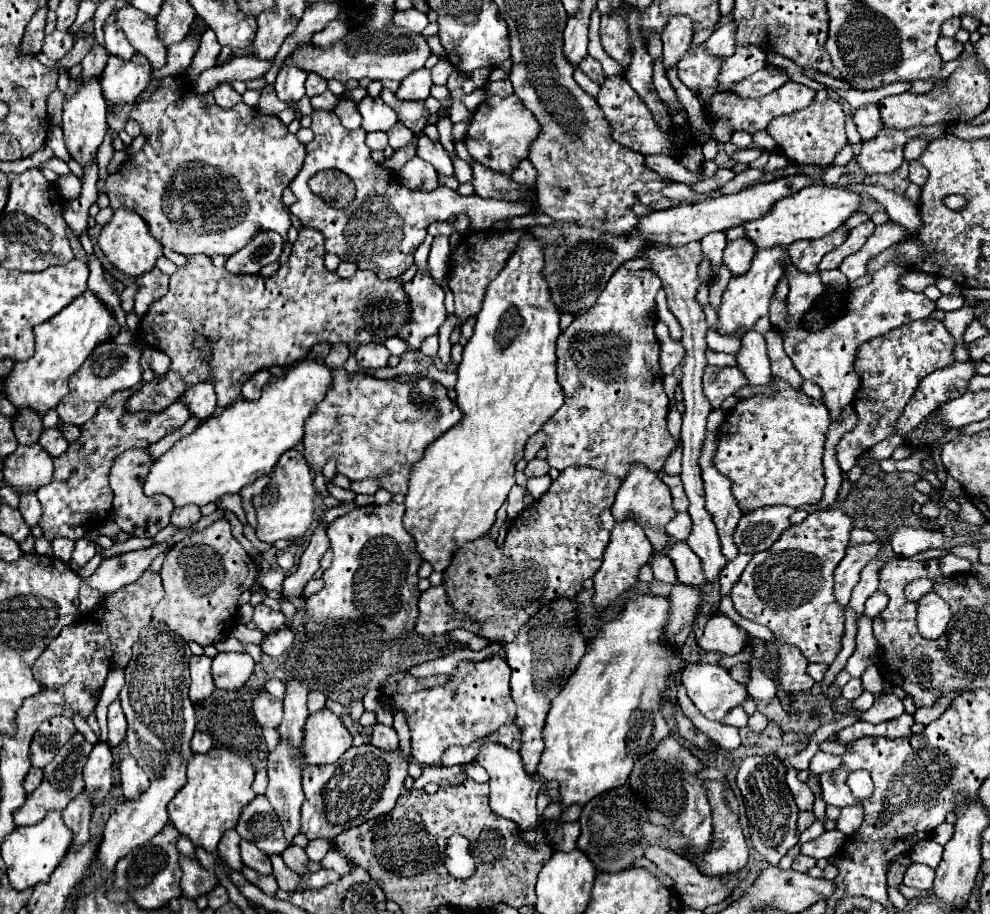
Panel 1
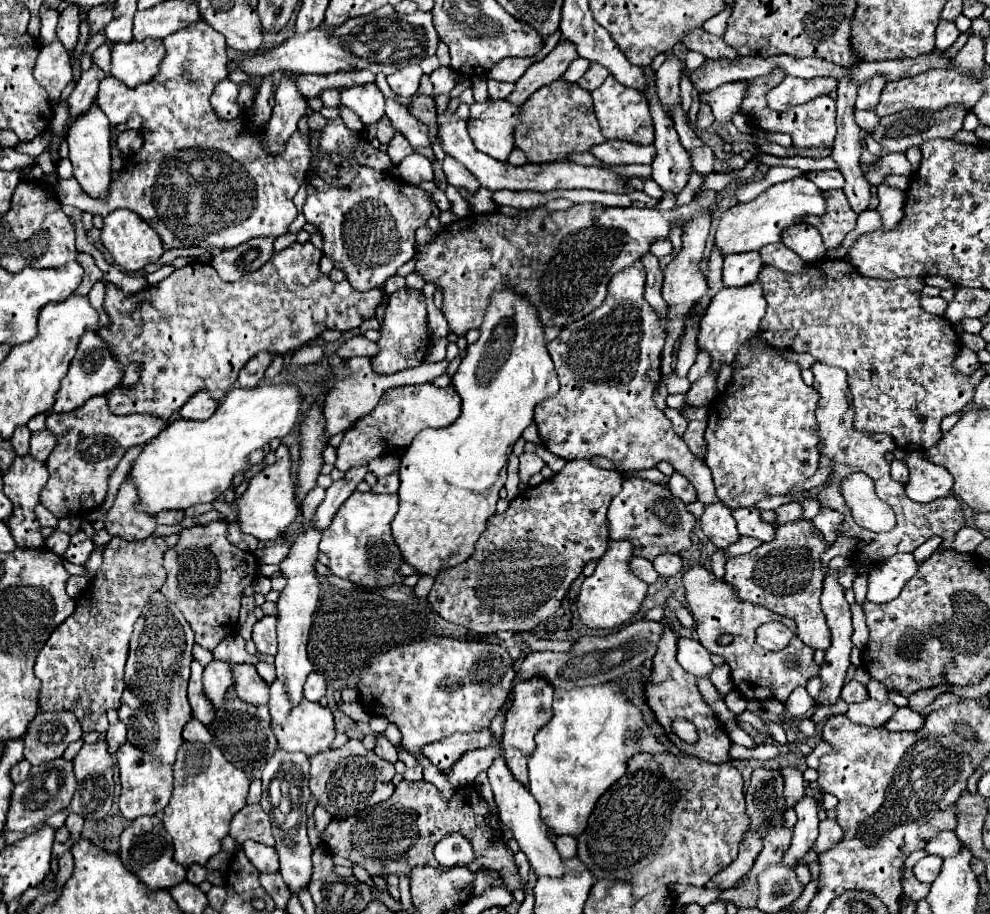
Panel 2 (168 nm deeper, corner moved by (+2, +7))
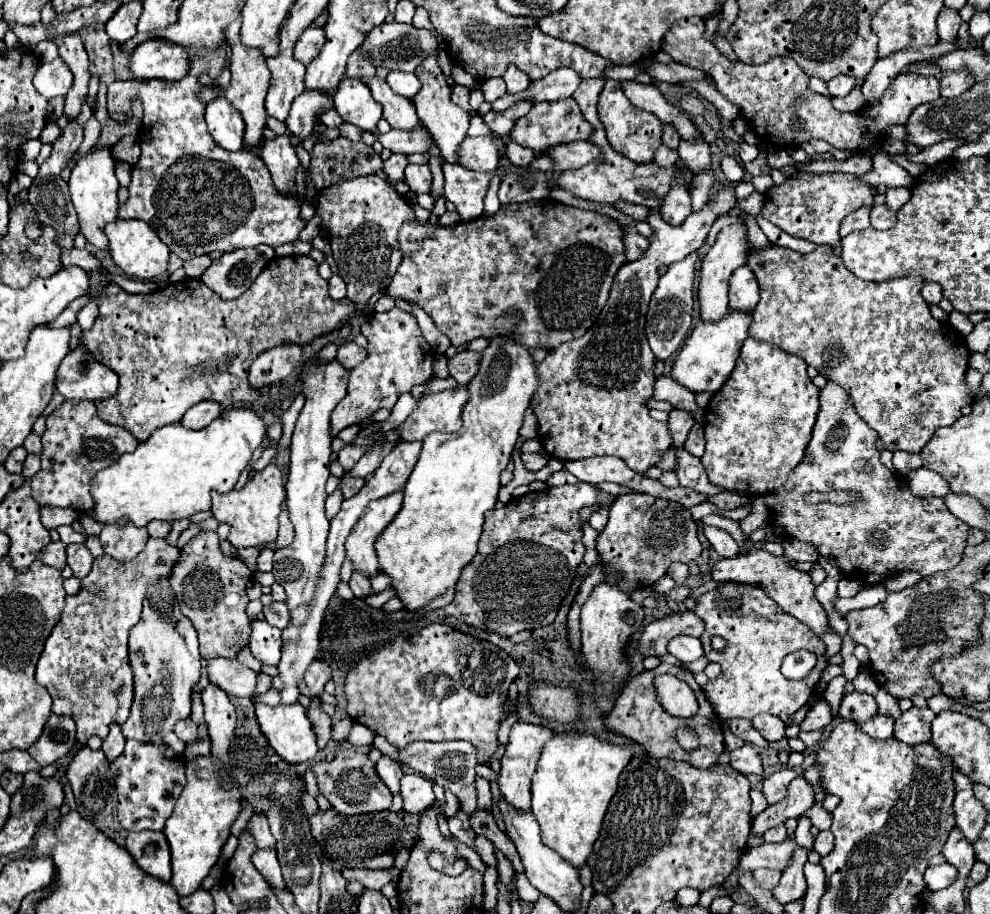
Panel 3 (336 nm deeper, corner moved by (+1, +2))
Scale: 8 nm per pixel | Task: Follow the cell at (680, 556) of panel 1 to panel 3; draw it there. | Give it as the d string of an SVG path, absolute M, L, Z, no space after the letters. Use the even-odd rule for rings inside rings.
M723 583L717 589L697 597L695 603L697 605L693 613L705 623L705 633L701 635L705 655L709 661L717 661L723 669L719 679L709 681L703 687L715 713L721 719L751 719L759 713L771 713L781 717L789 725L791 715L807 703L821 671L827 667L825 643L811 631L807 631L801 621L795 621L795 617L783 613L783 609L779 609L779 605L775 605L761 589L755 589L751 585ZM713 635L727 639L725 651L713 651ZM797 649L809 649L811 653L815 653L817 665L805 679L789 681L781 675L779 667L785 653L793 653Z

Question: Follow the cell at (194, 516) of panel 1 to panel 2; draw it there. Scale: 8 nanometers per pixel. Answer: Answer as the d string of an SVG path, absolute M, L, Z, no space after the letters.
M174 510L156 514L158 524L178 524L178 522L182 522L182 518L184 518L184 512L174 512Z

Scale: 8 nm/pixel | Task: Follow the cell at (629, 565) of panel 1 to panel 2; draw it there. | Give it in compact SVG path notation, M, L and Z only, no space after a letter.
M622 540L622 542L610 542L610 550L600 558L596 570L592 576L588 576L582 582L580 594L578 594L578 616L580 622L592 630L600 628L618 628L640 610L642 600L646 598L648 584L636 578L628 566L628 560L632 558L632 544Z

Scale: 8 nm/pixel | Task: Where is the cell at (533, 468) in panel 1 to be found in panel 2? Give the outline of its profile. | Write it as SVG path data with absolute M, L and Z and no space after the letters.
M522 454L520 456L520 480L522 480L522 486L520 490L524 490L528 486L528 478L538 474L544 466L544 460L538 456L538 454Z

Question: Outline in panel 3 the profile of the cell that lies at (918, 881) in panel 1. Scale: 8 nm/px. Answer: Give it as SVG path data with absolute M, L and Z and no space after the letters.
M949 863L935 865L935 867L927 867L927 871L925 871L925 883L927 883L927 889L931 889L931 891L945 889L955 879L957 879L957 871Z

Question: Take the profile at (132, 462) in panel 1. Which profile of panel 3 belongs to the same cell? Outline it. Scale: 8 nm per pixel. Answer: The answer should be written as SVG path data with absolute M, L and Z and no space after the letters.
M111 523L103 527L99 539L107 555L117 561L129 561L145 549L149 533L145 527L135 527L133 523Z

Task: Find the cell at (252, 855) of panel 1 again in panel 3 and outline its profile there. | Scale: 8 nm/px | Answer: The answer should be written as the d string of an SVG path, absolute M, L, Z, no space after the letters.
M257 849L251 857L253 865L257 867L257 871L265 877L265 881L275 887L275 889L285 889L283 885L283 877L281 877L281 867L275 855L275 849Z

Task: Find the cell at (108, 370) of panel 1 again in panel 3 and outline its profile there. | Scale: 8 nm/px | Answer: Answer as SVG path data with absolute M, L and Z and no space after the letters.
M77 345L71 353L67 353L57 371L57 391L65 399L107 399L113 397L117 385L119 377L109 367L91 357L83 345Z

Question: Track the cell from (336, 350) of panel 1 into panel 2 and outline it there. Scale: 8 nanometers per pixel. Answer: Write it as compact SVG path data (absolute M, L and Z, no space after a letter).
M336 354L330 356L330 368L334 373L334 386L328 390L326 394L326 402L324 402L324 418L326 418L326 432L328 436L338 434L340 430L344 430L346 426L354 424L354 420L360 420L364 414L370 414L372 408L378 404L378 400L382 398L382 394L390 388L396 386L406 386L406 384L422 384L422 382L432 382L436 376L446 374L448 368L448 360L442 362L434 362L434 364L420 364L416 368L410 370L402 370L390 376L378 376L373 371L371 359L363 357L363 360L349 360L344 362L340 360Z

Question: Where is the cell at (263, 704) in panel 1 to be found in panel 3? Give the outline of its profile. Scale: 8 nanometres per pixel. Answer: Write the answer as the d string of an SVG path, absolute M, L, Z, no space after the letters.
M215 659L207 661L209 679L215 681L227 695L253 697L257 685L257 673L237 659Z

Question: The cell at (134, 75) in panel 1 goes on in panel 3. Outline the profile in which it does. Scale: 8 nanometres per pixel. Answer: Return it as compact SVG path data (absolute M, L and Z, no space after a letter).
M145 41L129 55L129 71L135 79L179 81L189 69L187 53L171 41Z

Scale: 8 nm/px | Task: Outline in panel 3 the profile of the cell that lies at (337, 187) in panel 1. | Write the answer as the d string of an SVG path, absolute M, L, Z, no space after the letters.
M337 137L337 139L317 139L317 143L311 149L311 165L309 165L309 177L313 181L313 185L317 189L323 187L331 187L339 181L347 181L347 179L355 179L361 175L373 175L379 169L383 169L383 159L381 155L377 155L373 151L373 147L365 145L365 143L353 143L345 137Z

